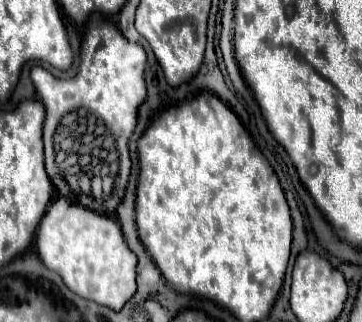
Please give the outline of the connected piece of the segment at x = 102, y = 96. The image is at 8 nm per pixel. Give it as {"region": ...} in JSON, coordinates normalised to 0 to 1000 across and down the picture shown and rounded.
{"region":[[[265,53],[227,127],[221,220],[204,245],[155,245],[116,208],[83,220],[127,339],[122,519],[155,599],[182,624],[282,668],[309,668],[331,637],[359,543],[354,432],[376,394],[381,332],[403,307],[398,208],[398,152],[343,121],[315,71]]]}

